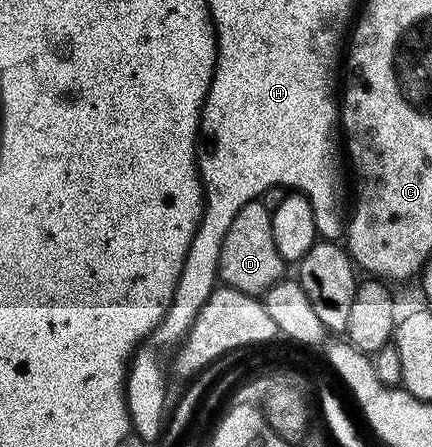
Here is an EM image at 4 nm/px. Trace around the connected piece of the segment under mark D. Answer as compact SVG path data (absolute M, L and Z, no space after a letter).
M255 200L244 204L244 208L236 212L236 220L232 220L228 236L224 236L218 261L218 276L225 285L255 296L265 295L267 290L284 278L284 263L280 252L276 252L276 240L272 240L272 210L264 203L265 201Z

